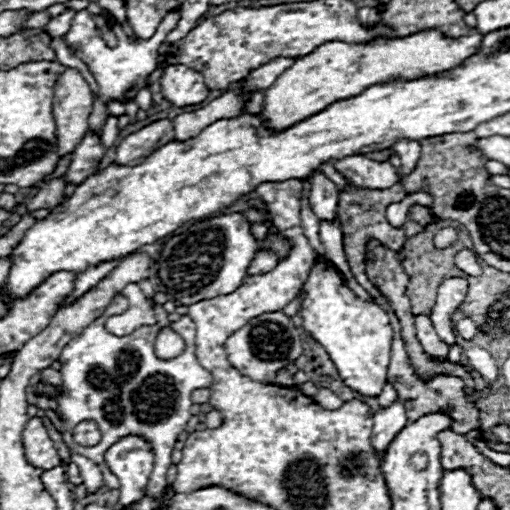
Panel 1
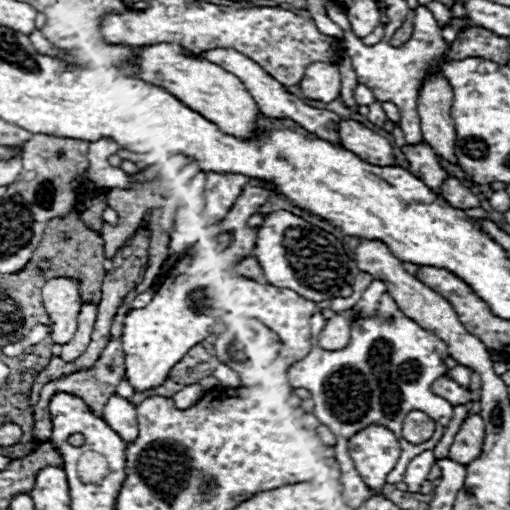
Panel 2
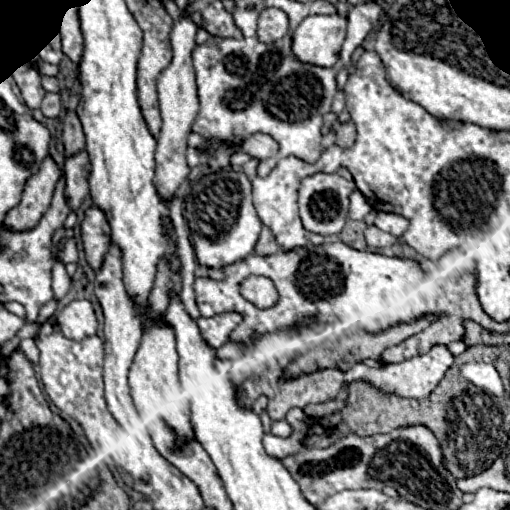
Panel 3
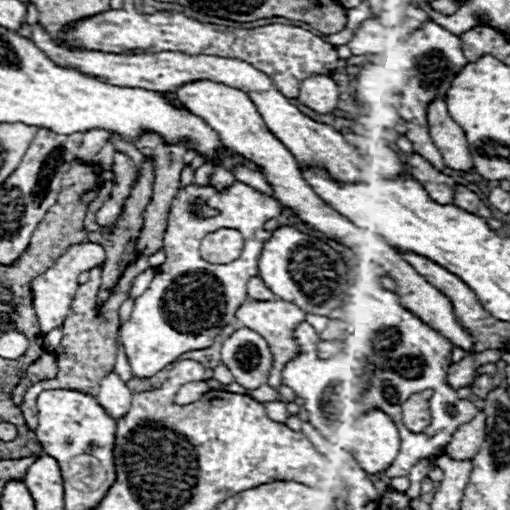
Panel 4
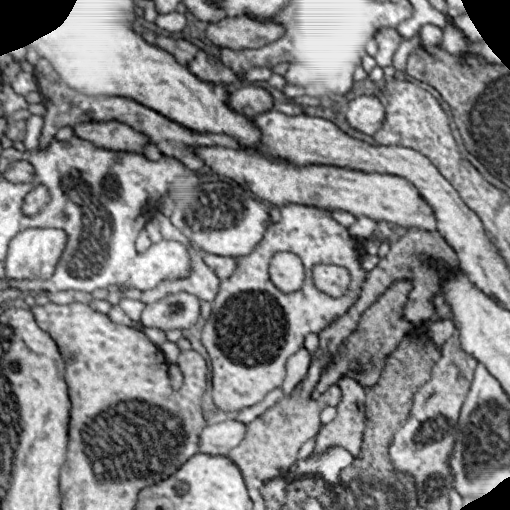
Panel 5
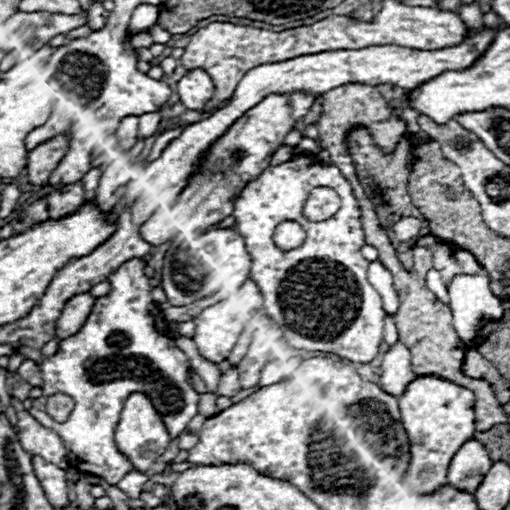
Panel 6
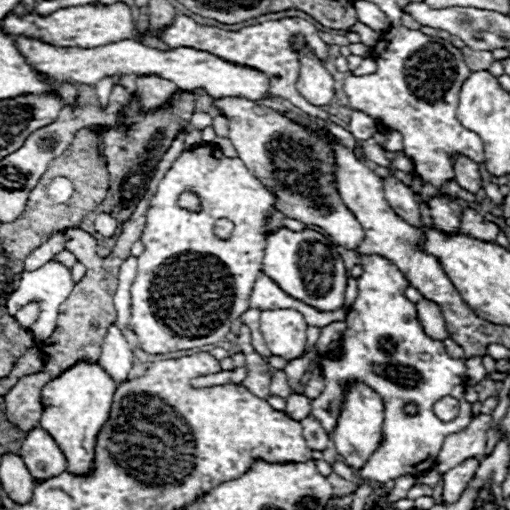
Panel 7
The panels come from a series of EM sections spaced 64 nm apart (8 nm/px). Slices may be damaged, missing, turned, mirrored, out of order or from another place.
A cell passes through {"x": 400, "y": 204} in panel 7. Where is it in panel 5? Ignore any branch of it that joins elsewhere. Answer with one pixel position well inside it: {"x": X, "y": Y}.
{"x": 252, "y": 100}

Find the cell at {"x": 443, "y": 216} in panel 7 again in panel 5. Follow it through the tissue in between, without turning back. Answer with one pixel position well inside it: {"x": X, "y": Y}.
{"x": 203, "y": 66}

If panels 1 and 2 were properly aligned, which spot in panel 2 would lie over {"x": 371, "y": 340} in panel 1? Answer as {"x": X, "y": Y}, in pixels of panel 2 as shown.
{"x": 140, "y": 344}

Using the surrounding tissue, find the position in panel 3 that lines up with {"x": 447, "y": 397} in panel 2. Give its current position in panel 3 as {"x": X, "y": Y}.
{"x": 231, "y": 17}

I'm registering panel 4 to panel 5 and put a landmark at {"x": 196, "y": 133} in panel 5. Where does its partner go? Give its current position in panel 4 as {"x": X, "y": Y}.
{"x": 388, "y": 235}

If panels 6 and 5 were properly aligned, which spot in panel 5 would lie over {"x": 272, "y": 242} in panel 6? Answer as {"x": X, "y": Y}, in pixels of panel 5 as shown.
{"x": 276, "y": 259}

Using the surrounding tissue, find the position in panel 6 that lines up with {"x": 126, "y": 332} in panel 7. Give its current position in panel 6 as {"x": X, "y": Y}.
{"x": 386, "y": 336}

